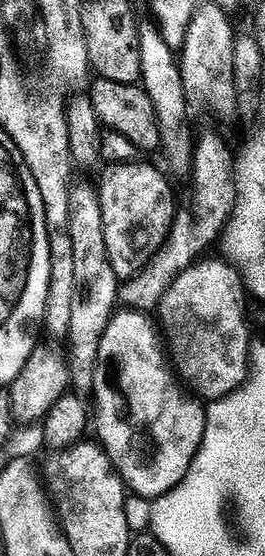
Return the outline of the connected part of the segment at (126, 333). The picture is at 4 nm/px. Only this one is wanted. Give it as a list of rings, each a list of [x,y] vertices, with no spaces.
[[[127,310],[124,314],[116,313],[100,342],[99,359],[93,370],[95,402],[99,405],[98,441],[110,455],[115,470],[126,485],[132,491],[135,489],[141,497],[147,498],[146,500],[154,500],[168,494],[185,477],[191,467],[191,461],[199,451],[199,445],[203,443],[207,427],[204,403],[195,396],[187,402],[192,395],[184,389],[180,379],[173,373],[161,342],[149,342],[161,340],[156,323],[152,322],[135,310]]]

